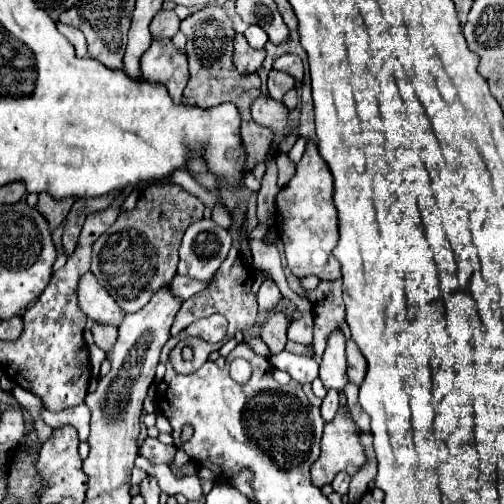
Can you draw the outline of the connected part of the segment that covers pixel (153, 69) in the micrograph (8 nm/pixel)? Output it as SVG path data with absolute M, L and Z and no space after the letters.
M152 41L152 47L144 53L144 59L142 59L142 77L148 81L148 83L160 83L168 89L168 95L172 97L174 103L182 103L182 91L188 83L188 61L186 61L186 55L182 51L178 51L172 41Z

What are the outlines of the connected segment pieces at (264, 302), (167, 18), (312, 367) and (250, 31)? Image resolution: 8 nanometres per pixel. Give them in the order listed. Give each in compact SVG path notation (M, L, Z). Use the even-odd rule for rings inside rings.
M264 273L264 281L260 285L260 291L258 291L258 305L260 305L260 311L262 313L268 313L272 311L278 301L280 301L280 289L278 285L274 283L274 279L270 277L270 273Z
M160 11L156 15L156 19L152 19L152 35L154 39L172 39L178 33L180 27L180 19L174 11Z
M282 351L278 355L270 357L272 367L290 373L290 377L298 383L312 383L318 377L318 363L312 357L306 355L294 355L288 351Z
M250 25L250 27L244 31L244 37L246 37L246 41L250 43L250 47L254 47L254 49L264 49L266 43L268 43L266 31L264 31L262 27L258 27L258 25Z

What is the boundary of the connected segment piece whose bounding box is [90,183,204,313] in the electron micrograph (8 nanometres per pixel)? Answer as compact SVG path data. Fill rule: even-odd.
M162 183L142 191L136 207L124 211L116 223L100 235L92 251L92 275L126 311L140 311L152 295L172 281L178 265L178 247L190 223L202 219L204 203L180 185Z

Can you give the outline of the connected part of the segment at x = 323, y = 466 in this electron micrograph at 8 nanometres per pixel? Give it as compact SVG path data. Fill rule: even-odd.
M342 391L340 393L338 413L324 427L324 435L322 435L322 443L320 443L320 457L310 467L312 485L316 485L316 487L322 487L322 485L332 483L332 479L340 471L344 471L348 475L354 475L366 463L366 453L364 453L364 447L360 445L360 427L356 427L356 423L352 419L348 419L348 415L344 415L344 409L342 409L346 402L344 391Z

